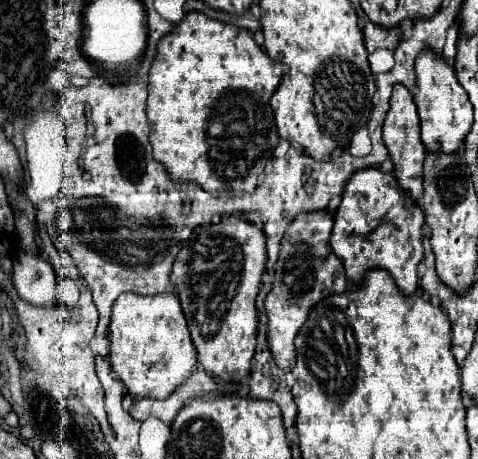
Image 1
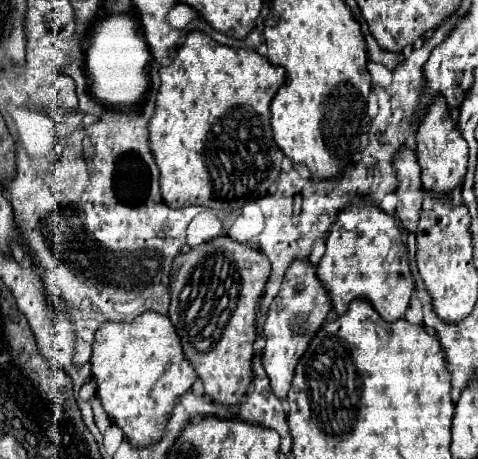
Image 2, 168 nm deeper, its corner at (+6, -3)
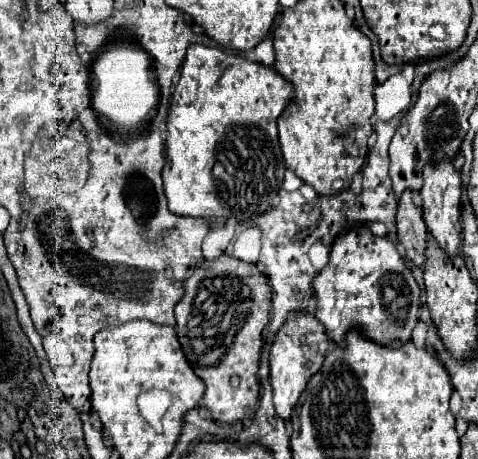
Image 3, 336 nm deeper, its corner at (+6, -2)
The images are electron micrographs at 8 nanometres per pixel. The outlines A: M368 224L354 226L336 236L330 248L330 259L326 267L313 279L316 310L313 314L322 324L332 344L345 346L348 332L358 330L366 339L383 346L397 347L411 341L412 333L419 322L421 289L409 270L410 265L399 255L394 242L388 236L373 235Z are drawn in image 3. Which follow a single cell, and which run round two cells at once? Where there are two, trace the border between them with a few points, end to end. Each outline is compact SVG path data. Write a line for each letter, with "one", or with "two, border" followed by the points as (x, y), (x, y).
A: one

